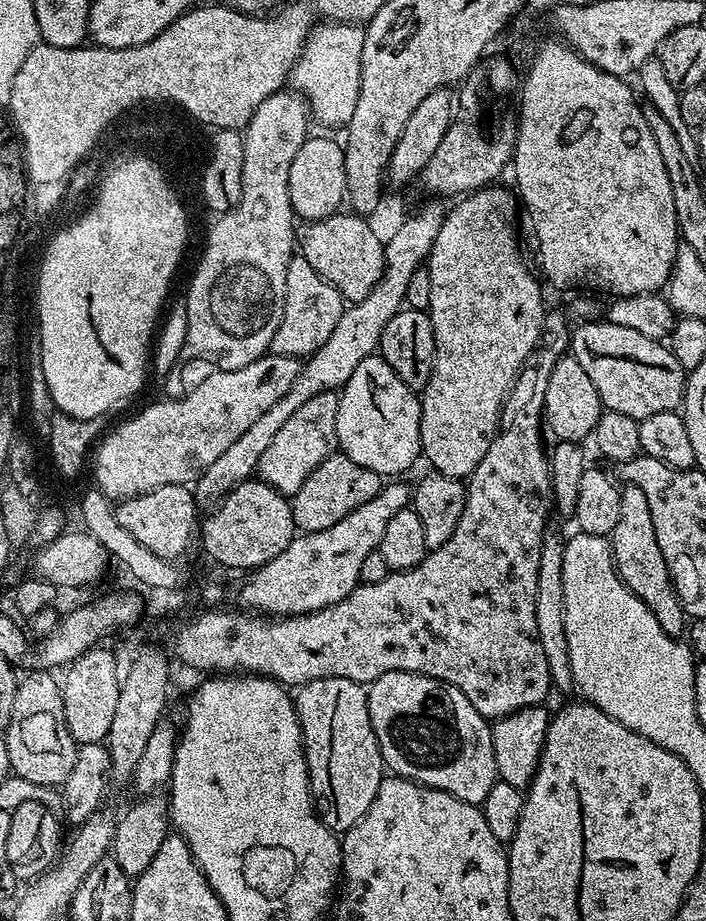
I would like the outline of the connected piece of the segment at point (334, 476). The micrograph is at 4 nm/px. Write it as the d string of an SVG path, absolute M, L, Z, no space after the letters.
M337 450L327 456L302 482L302 486L291 497L292 517L301 533L317 532L334 526L334 522L342 522L350 510L358 510L362 502L370 502L377 496L382 487L382 477L374 470L366 470L366 466L358 466L354 458Z

